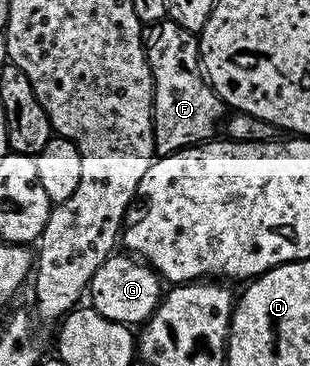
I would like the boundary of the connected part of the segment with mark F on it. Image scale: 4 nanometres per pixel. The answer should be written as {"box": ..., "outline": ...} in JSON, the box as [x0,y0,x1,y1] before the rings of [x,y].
{"box":[144,19,227,154],"outline":[[[166,19],[148,26],[144,34],[145,58],[153,76],[153,147],[158,154],[177,153],[191,145],[202,144],[214,136],[213,128],[222,124],[227,106],[205,80],[201,51],[194,30],[184,29],[178,21]]]}

